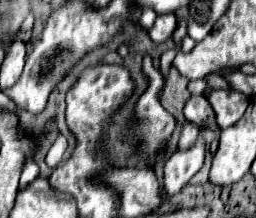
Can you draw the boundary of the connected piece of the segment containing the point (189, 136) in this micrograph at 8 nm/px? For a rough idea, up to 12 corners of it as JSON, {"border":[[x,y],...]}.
{"border":[[184,123],[178,149],[188,149],[198,137],[194,123]]}

